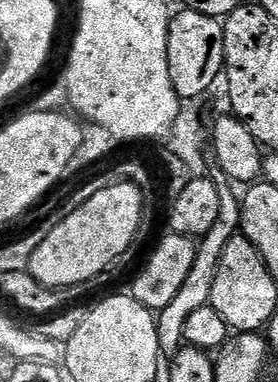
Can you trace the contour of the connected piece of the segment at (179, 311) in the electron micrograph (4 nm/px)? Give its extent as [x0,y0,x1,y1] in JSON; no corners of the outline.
[156,186,242,358]

